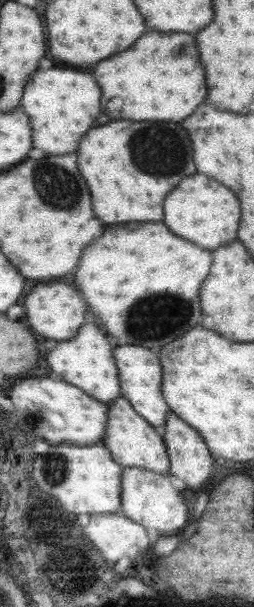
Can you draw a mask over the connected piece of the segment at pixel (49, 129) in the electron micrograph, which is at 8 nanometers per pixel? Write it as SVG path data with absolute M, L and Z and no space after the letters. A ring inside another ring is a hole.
M40 69L32 81L28 81L28 93L24 93L26 113L32 113L32 121L36 121L36 149L42 149L50 155L64 155L76 151L82 133L86 133L94 117L100 115L100 87L96 89L96 81L80 71L70 69Z

